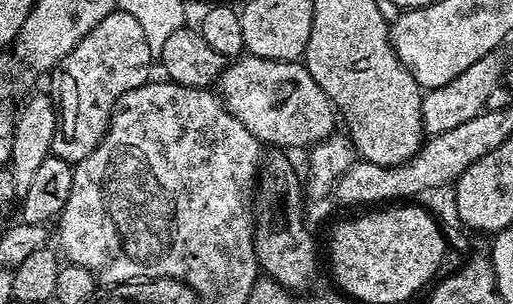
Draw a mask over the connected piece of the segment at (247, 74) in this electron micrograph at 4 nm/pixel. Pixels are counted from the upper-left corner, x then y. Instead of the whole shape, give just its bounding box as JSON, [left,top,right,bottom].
[217,54,337,150]

